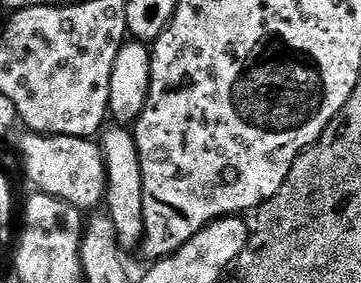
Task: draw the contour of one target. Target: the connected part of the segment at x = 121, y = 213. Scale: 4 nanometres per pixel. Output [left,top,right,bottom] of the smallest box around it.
[98,125,144,253]

